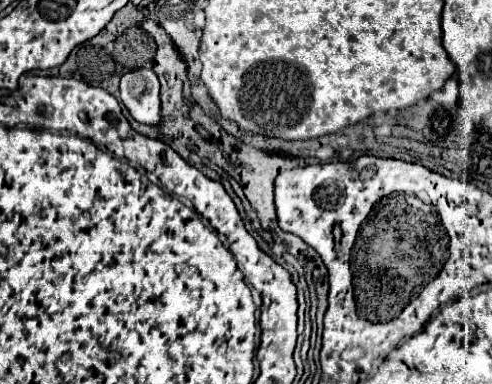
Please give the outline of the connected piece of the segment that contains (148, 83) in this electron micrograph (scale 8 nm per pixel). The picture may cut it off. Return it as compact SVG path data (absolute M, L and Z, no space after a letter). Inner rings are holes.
M151 69L127 71L119 83L119 97L135 121L151 127L161 123L159 81Z

